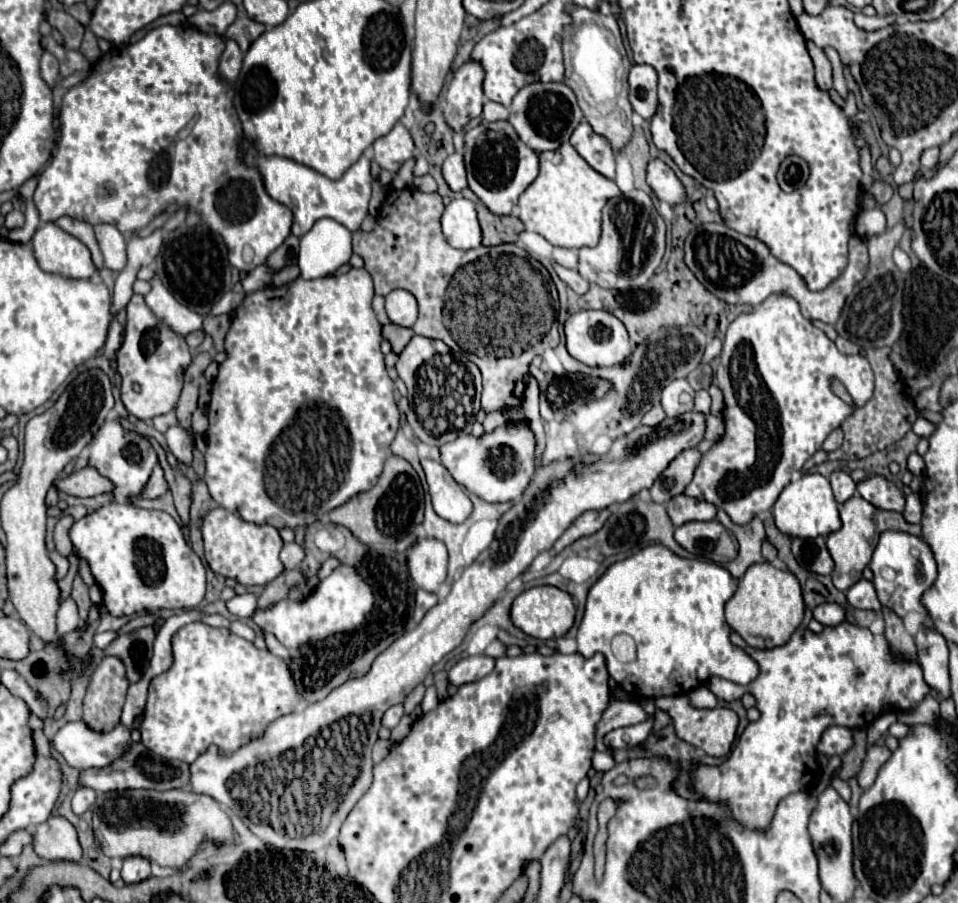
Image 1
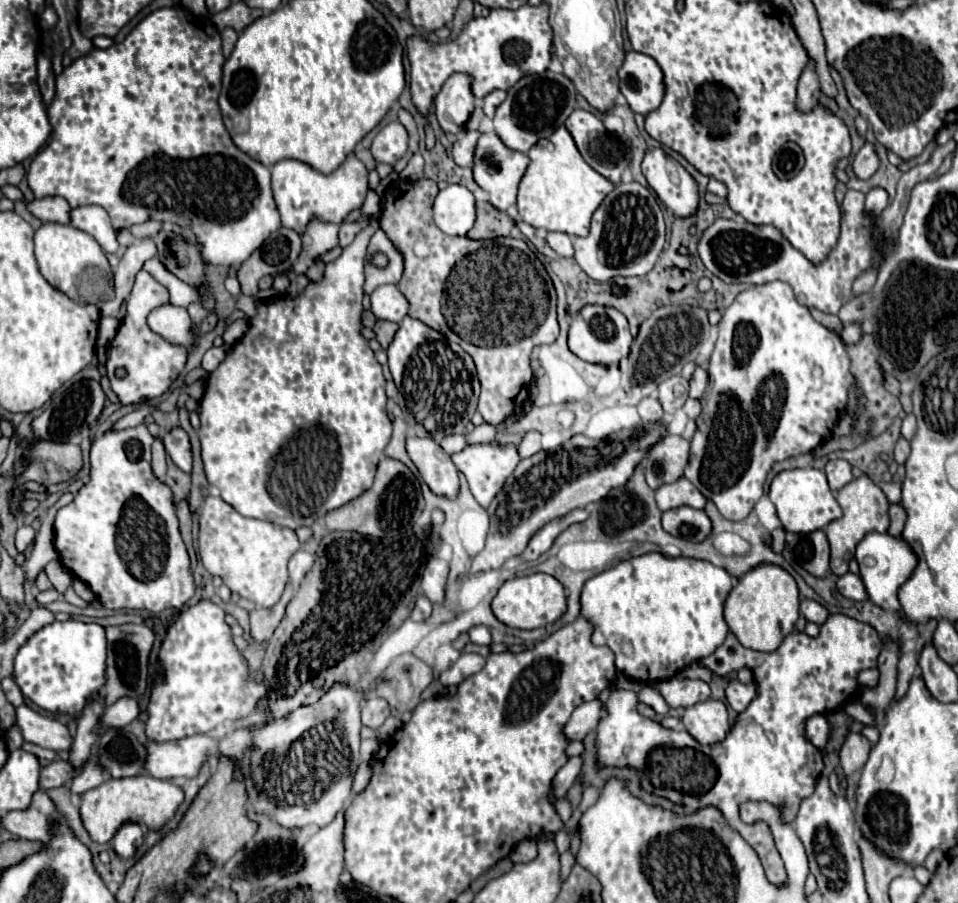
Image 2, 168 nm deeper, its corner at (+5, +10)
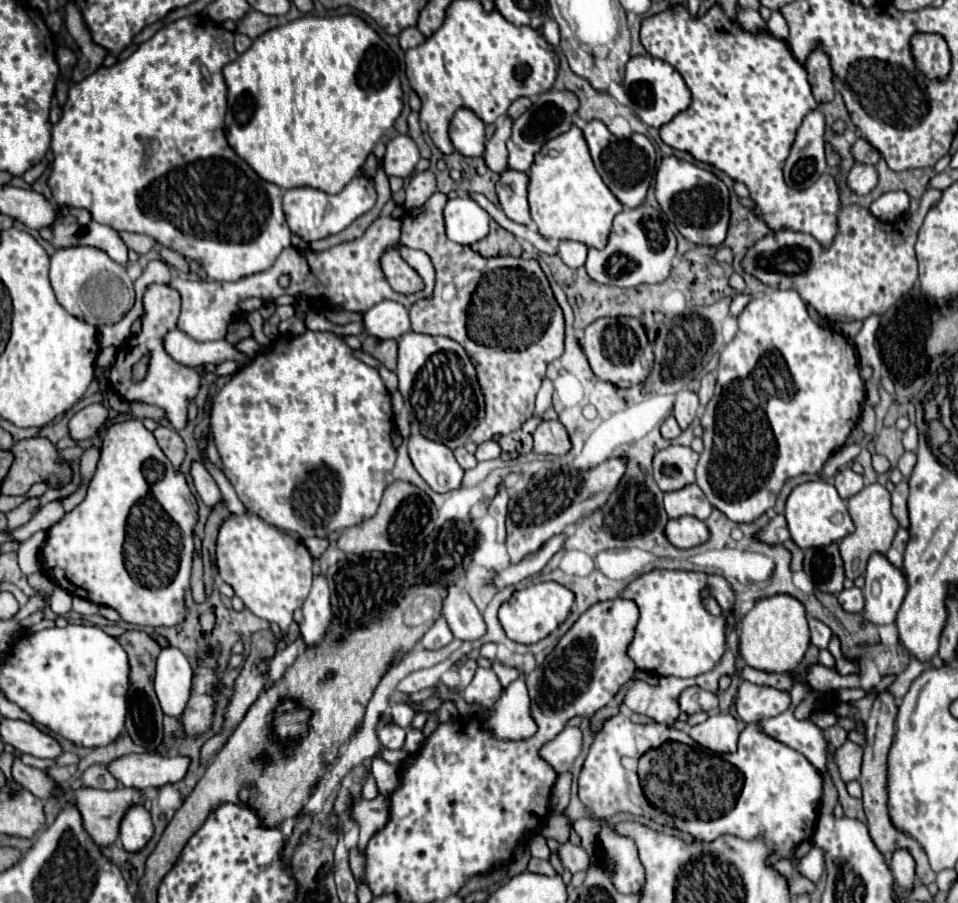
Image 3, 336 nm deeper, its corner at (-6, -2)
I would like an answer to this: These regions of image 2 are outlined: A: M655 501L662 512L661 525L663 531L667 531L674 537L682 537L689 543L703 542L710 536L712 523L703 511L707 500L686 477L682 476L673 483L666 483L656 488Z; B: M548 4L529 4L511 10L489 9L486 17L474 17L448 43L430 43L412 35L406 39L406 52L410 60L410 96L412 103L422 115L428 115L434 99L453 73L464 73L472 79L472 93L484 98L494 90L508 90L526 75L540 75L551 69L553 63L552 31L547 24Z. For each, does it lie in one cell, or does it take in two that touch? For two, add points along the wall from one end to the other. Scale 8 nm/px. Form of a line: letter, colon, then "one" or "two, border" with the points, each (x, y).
A: two, border (702, 510), (683, 505), (662, 512)
B: one

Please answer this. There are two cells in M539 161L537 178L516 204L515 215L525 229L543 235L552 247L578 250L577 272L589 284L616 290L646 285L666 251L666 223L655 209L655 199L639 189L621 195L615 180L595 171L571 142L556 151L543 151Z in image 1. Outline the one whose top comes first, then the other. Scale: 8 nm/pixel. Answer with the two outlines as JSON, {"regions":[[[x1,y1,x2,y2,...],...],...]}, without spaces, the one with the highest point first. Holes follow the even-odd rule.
{"regions":[[[571,142,556,151,539,154,537,178,523,191,517,202,517,218,527,231,535,231,552,247,576,249,598,245,602,231,602,210,609,199,620,194,615,180,595,171]],[[635,189,627,195,619,194,607,201,602,210,602,231,598,245,578,249,578,270,589,284,597,284,604,289,629,290,641,287,649,282,651,276,659,270,665,253,665,235,667,234,664,215,657,213,655,199,645,191]]]}

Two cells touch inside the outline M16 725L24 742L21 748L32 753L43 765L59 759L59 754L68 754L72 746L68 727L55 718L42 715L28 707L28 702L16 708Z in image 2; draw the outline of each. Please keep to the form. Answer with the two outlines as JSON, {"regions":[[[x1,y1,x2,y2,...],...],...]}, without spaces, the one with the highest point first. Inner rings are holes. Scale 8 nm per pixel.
{"regions":[[[28,702,16,708,16,725,22,733,24,742,34,743,57,753,68,754,72,746,68,727,55,718,42,715,28,707]],[[23,742,21,748,27,751,27,753,32,753,43,765,59,759,57,751,45,749,45,747,34,745,34,743]]]}

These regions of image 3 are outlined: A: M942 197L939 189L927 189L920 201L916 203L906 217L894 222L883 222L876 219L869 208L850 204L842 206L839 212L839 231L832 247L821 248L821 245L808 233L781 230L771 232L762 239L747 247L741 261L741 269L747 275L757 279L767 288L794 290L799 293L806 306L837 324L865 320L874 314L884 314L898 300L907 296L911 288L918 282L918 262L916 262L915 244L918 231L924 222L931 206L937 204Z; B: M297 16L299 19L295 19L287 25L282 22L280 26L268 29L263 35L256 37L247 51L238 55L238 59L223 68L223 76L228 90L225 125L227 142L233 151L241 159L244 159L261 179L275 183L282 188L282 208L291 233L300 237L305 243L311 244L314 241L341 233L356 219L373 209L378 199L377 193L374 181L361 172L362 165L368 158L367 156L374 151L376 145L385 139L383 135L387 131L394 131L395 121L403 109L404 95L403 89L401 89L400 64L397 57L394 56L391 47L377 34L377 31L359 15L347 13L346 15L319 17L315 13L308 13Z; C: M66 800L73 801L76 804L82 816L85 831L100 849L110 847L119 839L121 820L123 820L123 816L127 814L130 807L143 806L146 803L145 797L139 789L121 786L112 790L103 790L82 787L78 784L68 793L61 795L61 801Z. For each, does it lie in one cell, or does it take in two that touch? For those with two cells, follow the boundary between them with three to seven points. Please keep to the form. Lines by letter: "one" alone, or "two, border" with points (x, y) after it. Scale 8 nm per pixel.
A: one
B: two, border (360, 170), (339, 192), (330, 193), (320, 188), (305, 185), (292, 186), (282, 190)
C: one

